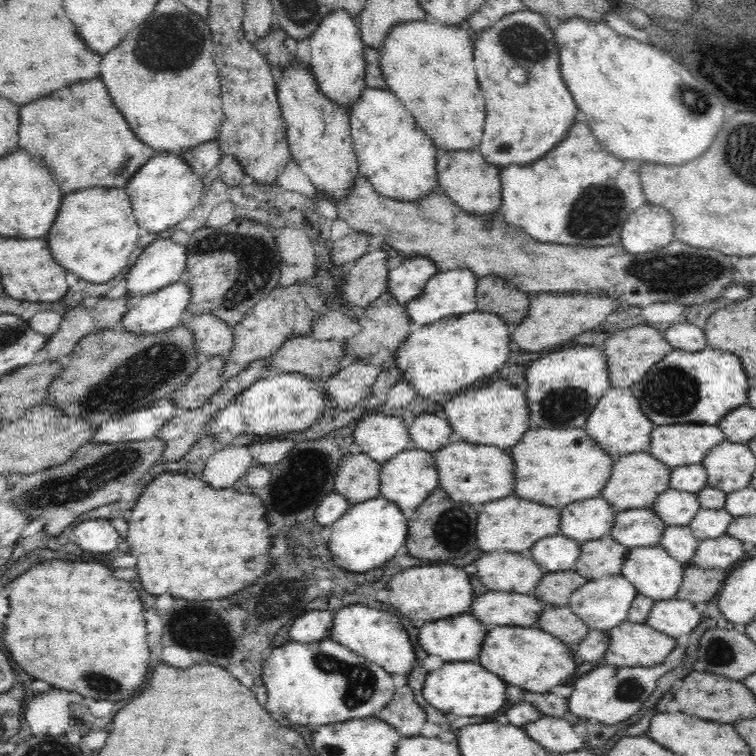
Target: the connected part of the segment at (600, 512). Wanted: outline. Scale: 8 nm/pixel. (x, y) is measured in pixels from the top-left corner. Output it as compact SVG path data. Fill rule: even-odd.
M600 496L572 502L561 512L559 533L580 544L596 540L610 535L616 513L614 507Z

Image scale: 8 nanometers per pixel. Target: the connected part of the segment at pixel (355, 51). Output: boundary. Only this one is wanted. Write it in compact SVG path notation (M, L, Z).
M340 8L331 10L324 15L323 21L311 34L311 64L312 71L318 79L318 87L326 97L350 110L367 87L365 81L365 44L361 39L361 30L356 18Z

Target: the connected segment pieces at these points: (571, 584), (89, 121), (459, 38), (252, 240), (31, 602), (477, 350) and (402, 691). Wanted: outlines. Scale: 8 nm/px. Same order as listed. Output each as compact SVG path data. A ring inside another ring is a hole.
M574 570L546 572L530 594L546 605L564 606L569 604L573 590L588 581Z
M102 80L68 86L20 108L20 148L40 156L62 192L90 186L126 186L132 174L156 154L142 144L116 110Z
M424 20L392 25L379 48L380 68L387 88L400 98L418 126L446 150L468 150L480 144L484 130L484 98L476 80L472 40L468 30Z
M237 216L220 228L204 226L191 234L186 252L191 298L185 312L212 313L230 328L235 328L256 302L279 286L280 249L272 230L262 223Z
M52 560L48 568L36 564L22 576L14 578L8 584L8 590L10 612L4 620L4 646L10 652L10 658L30 676L40 678L50 686L98 700L126 700L144 684L150 660L150 648L146 644L148 632L144 606L130 582L114 578L112 570L102 564ZM38 638L46 638L48 642L48 648L42 650L44 654L34 648Z
M473 310L468 314L447 317L422 328L413 329L395 352L394 368L403 372L418 396L458 394L474 386L478 380L496 374L510 356L510 334L504 318L492 312Z
M392 674L392 681L396 687L392 700L374 716L394 726L403 738L418 736L427 714L415 701L412 687L407 685L407 676Z

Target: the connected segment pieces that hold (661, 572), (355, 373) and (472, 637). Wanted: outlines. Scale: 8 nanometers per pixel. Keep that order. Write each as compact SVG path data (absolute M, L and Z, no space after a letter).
M661 546L632 547L621 566L621 574L636 587L638 593L661 601L674 598L682 584L685 567L685 564L672 558Z
M356 358L353 363L339 369L321 385L329 401L348 410L370 396L372 384L380 372L382 372L381 365L374 365Z
M466 612L419 626L418 640L428 654L436 654L446 662L476 661L480 654L480 642L484 640L488 628L488 624L476 620L472 614Z

